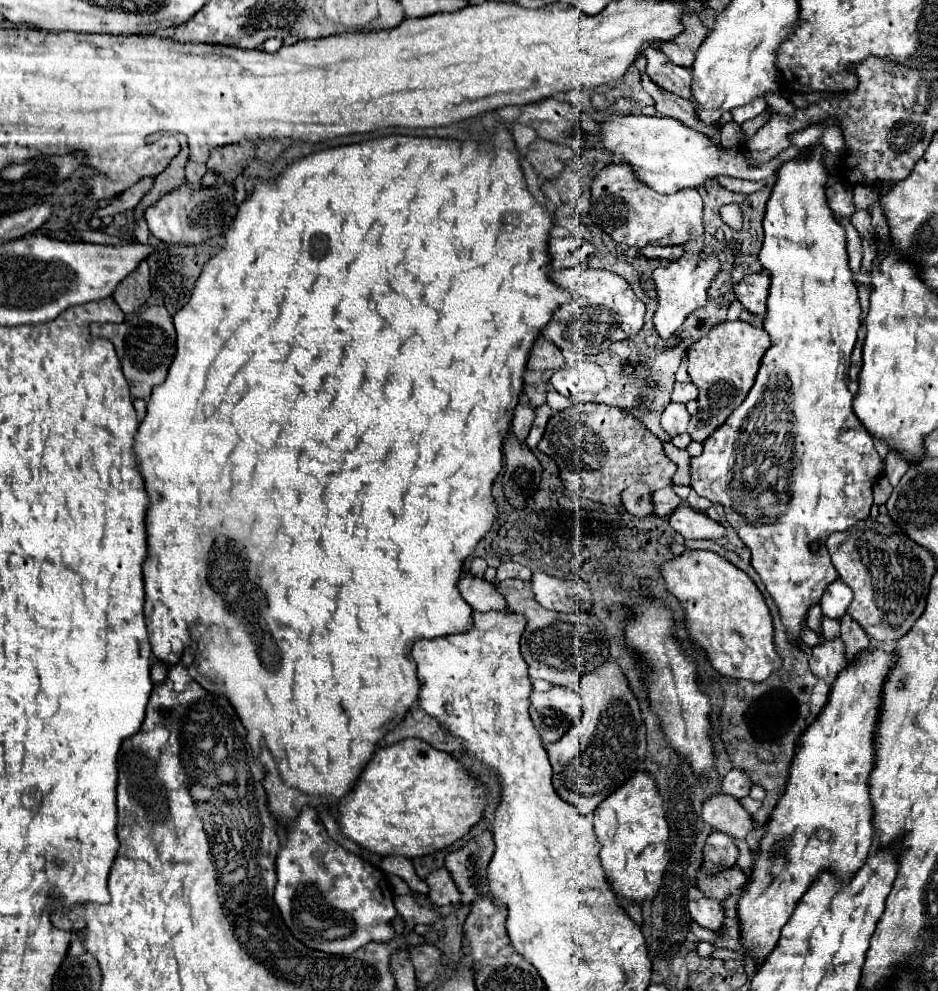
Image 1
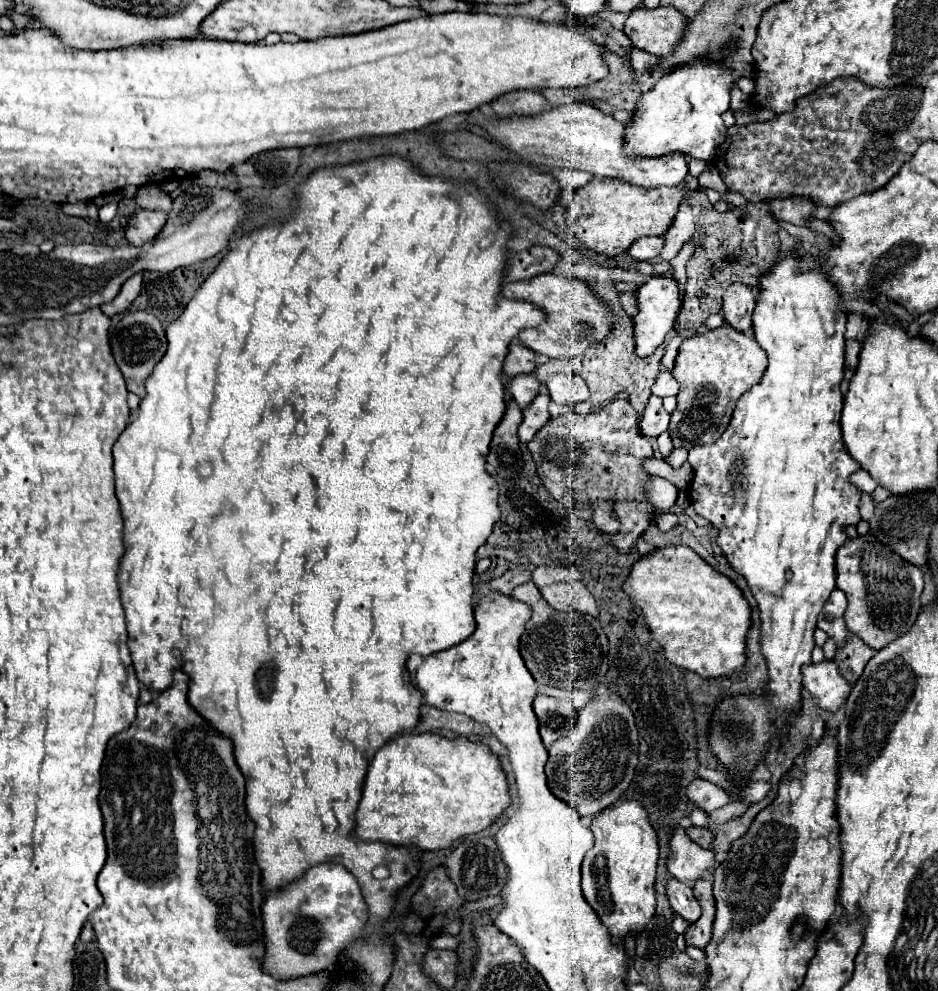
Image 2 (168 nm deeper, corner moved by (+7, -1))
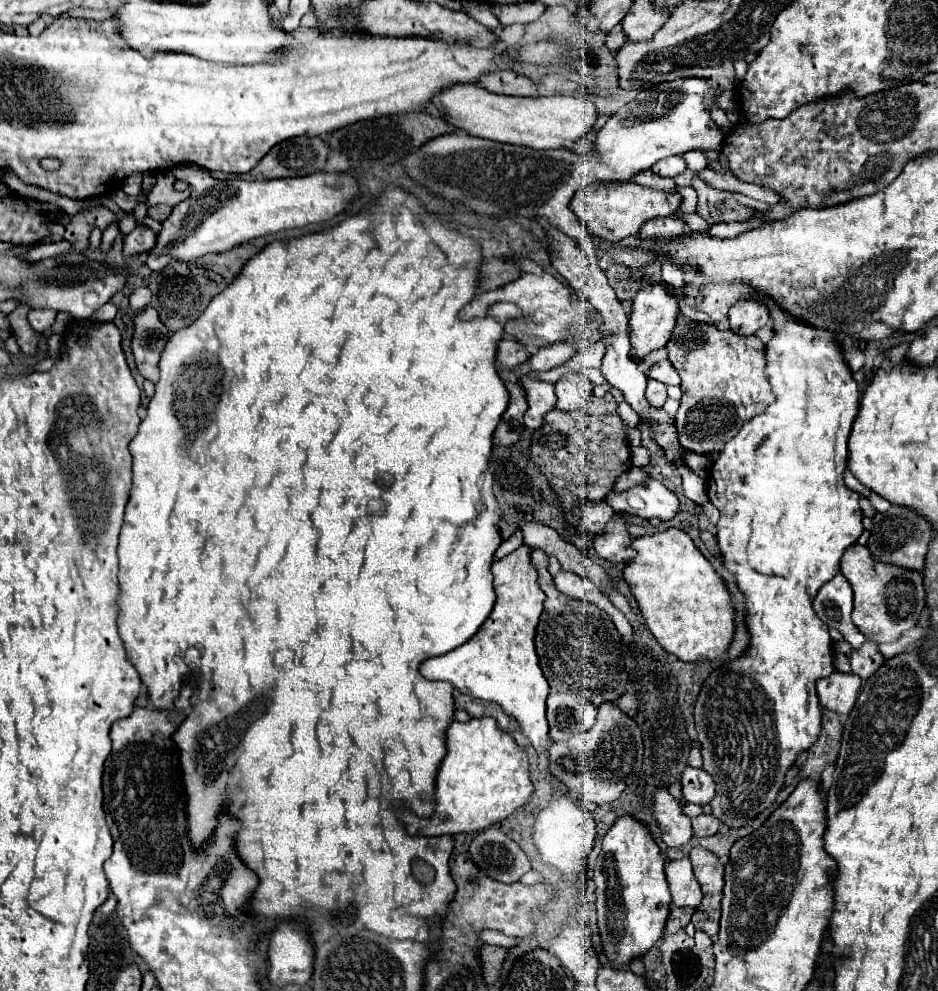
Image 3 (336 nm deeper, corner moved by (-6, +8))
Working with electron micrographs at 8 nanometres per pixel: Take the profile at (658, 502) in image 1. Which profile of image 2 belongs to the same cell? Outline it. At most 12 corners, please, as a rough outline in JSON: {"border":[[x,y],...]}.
{"border":[[616,502],[622,522],[614,546],[630,552],[652,524],[650,502]]}

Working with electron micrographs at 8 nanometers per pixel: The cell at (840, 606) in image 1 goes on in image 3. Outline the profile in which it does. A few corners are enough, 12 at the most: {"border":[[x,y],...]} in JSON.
{"border":[[837,573],[817,591],[813,611],[851,649],[865,637],[851,621],[853,589]]}

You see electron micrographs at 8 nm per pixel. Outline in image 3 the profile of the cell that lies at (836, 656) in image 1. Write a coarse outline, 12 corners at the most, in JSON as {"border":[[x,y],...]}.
{"border":[[835,671],[817,681],[821,707],[849,715],[863,681]]}

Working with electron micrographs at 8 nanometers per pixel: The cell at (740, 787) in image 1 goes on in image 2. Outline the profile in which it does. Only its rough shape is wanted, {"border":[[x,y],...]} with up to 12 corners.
{"border":[[704,780],[688,786],[688,798],[712,812],[730,802],[724,788]]}

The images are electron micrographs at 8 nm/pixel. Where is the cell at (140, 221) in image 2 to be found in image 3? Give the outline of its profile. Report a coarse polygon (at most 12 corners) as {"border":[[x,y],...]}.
{"border":[[147,225],[123,237],[123,257],[147,253],[157,239]]}

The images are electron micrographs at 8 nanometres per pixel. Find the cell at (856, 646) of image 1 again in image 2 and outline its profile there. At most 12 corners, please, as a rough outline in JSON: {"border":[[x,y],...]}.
{"border":[[856,634],[836,650],[834,662],[852,684],[874,650]]}

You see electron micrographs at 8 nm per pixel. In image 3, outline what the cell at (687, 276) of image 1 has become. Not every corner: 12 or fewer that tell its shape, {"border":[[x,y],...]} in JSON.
{"border":[[647,285],[629,313],[629,357],[671,339],[677,311],[665,285]]}

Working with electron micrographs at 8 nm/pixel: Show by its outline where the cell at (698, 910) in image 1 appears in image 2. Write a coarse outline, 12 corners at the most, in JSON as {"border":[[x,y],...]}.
{"border":[[668,882],[672,910],[690,924],[700,918],[700,904],[690,886]]}

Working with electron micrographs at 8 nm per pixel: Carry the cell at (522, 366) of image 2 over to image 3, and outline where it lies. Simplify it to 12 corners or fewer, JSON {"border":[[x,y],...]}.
{"border":[[515,339],[497,343],[497,361],[509,369],[523,365],[527,353]]}

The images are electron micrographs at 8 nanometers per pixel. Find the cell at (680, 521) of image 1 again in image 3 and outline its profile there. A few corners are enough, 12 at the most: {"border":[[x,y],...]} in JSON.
{"border":[[653,477],[623,493],[611,491],[615,511],[669,521],[679,499]]}

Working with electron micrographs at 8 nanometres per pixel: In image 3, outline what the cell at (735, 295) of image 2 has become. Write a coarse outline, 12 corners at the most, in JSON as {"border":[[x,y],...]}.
{"border":[[759,299],[729,309],[729,329],[755,335],[771,321]]}

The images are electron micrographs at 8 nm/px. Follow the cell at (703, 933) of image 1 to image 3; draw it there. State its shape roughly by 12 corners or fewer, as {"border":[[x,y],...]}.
{"border":[[673,907],[671,919],[683,927],[691,921],[693,907]]}

